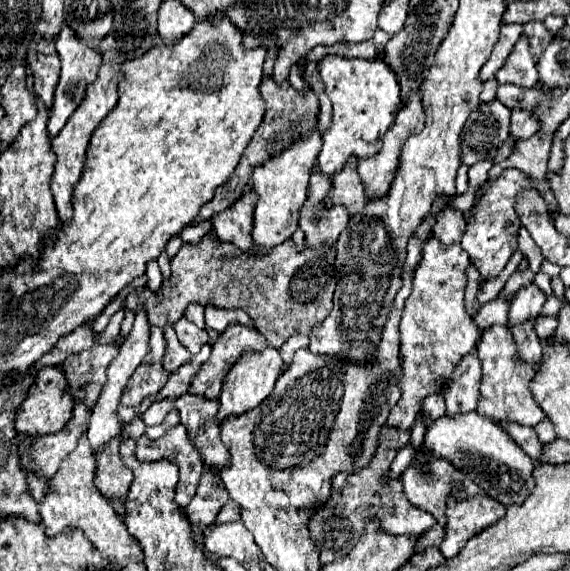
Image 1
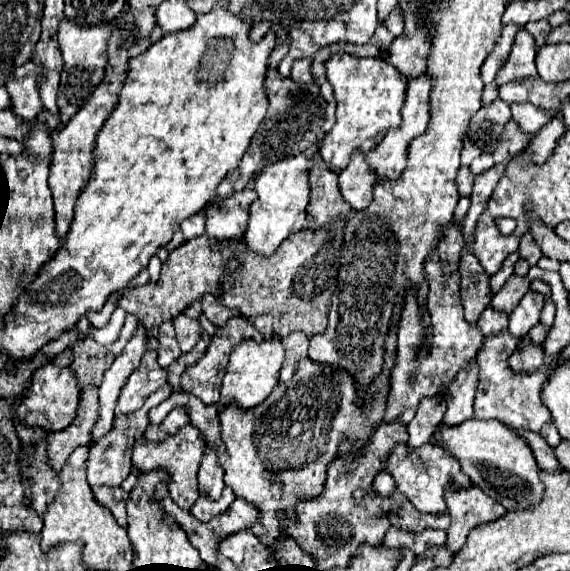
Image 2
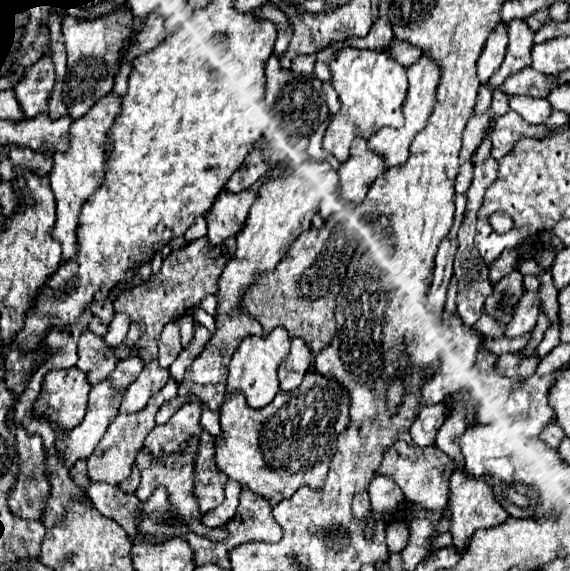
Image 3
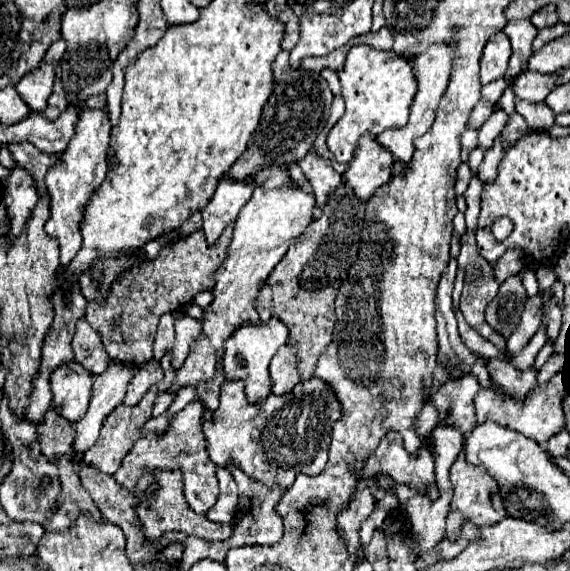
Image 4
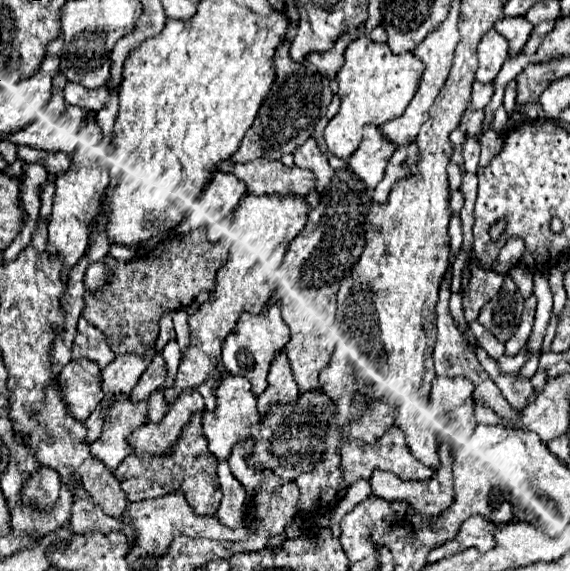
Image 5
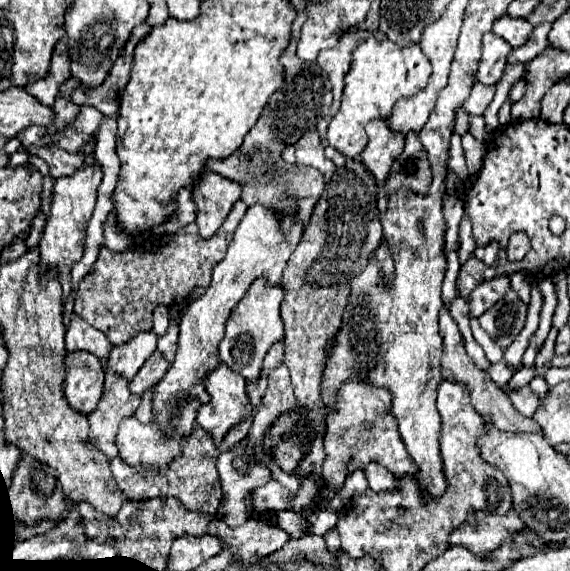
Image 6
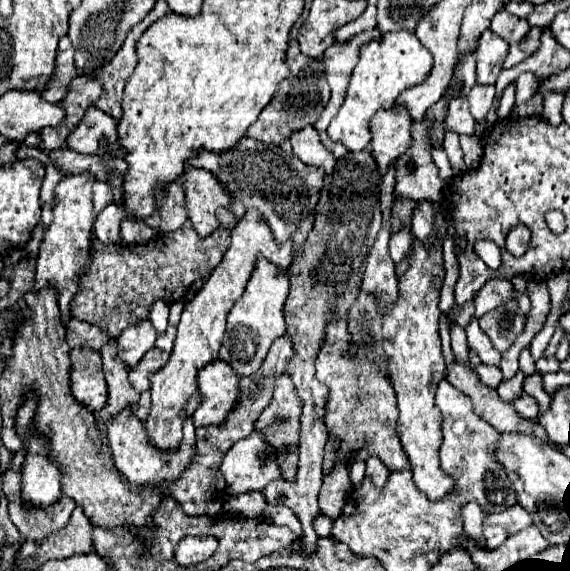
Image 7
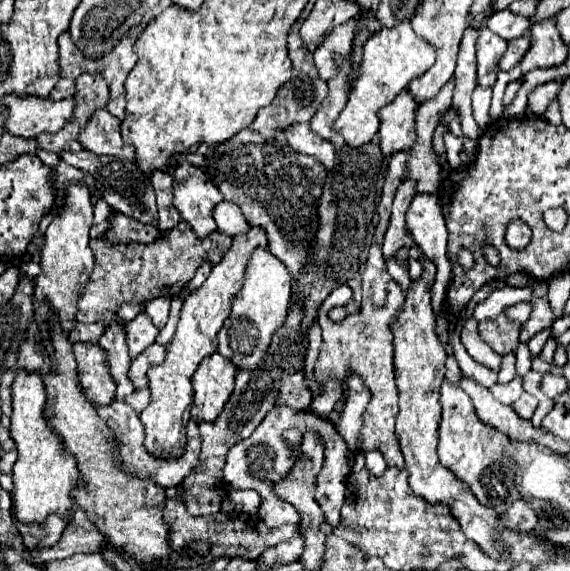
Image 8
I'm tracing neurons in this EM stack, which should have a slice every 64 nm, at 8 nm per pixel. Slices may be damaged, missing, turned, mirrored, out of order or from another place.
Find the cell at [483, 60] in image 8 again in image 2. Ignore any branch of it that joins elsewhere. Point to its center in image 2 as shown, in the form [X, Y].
[499, 57]

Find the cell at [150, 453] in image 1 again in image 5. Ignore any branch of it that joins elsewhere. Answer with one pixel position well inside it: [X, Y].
[157, 521]

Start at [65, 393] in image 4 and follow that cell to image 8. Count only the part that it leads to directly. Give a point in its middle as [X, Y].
[97, 387]

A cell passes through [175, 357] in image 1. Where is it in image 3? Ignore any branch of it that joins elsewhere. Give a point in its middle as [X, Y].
[170, 347]

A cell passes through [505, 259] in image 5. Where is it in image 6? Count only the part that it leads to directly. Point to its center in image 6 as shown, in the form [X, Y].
[519, 246]

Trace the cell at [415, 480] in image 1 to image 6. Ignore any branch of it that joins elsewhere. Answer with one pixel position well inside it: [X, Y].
[360, 432]

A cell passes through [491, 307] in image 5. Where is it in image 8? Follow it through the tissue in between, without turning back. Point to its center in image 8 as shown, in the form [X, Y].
[502, 335]

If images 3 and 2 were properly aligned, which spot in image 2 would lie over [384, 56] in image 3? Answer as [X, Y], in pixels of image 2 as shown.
[387, 60]

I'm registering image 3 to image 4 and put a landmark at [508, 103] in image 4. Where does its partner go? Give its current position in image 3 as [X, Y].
[505, 99]

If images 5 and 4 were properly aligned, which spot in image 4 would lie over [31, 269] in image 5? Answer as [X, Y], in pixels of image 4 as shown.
[28, 267]

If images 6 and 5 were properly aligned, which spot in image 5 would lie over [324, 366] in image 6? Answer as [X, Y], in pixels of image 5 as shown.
[327, 368]

